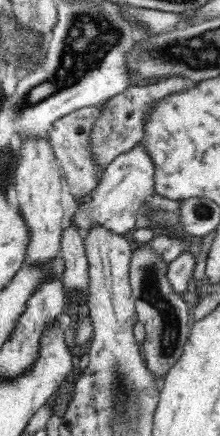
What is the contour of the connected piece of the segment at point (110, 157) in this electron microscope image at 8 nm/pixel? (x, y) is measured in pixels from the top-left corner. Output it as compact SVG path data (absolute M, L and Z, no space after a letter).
M170 76L154 83L135 83L128 86L122 93L114 95L114 97L110 97L106 101L102 101L100 115L98 115L98 119L94 121L94 125L92 125L90 133L88 133L90 134L90 139L88 139L90 147L88 148L90 148L90 154L92 154L94 166L104 171L118 155L126 153L140 144L142 131L144 131L144 117L146 117L150 105L156 99L162 99L162 97L166 97L172 91L182 91L182 89L192 84L194 82L188 81L182 76L176 76L174 78Z

